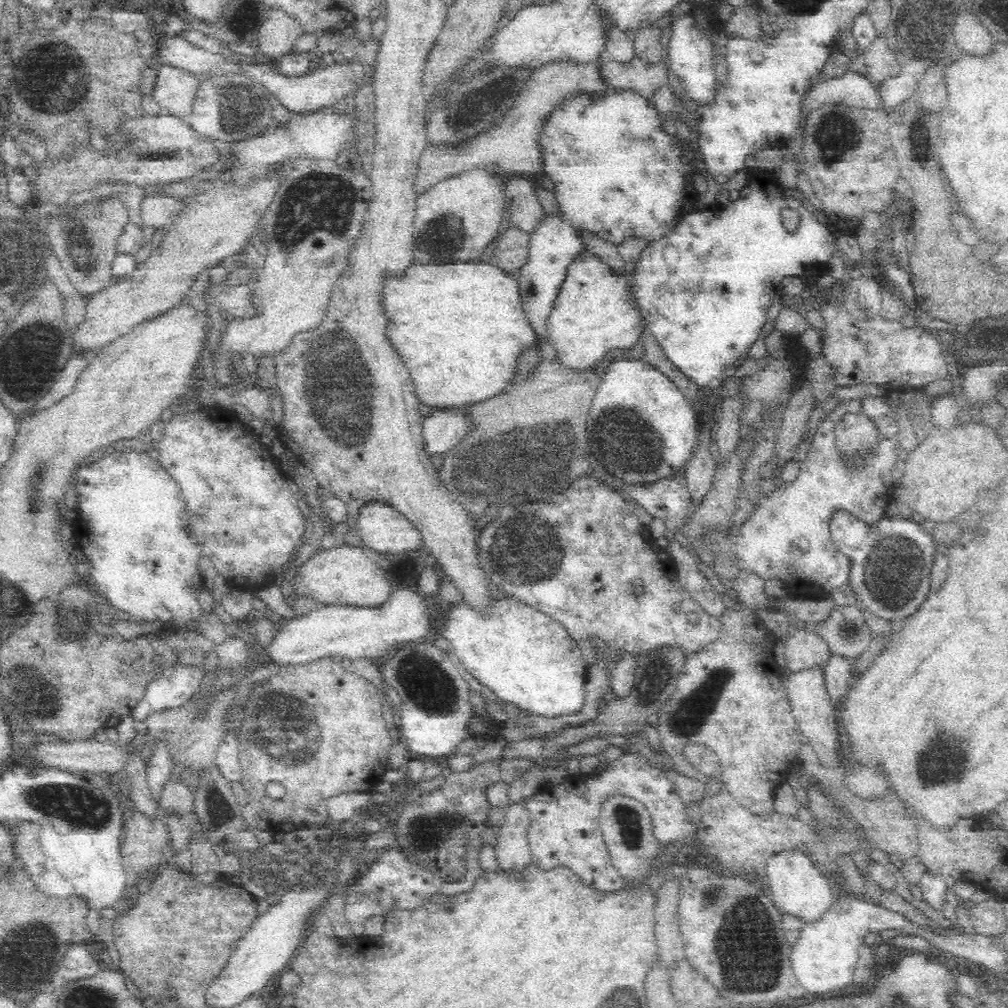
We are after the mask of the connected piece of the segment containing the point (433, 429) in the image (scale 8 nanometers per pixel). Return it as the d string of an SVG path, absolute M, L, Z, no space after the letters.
M432 411L429 417L423 417L423 424L421 430L421 446L424 454L431 456L433 454L440 454L448 450L451 446L456 444L456 440L460 438L460 434L466 432L466 421L462 417L451 416L451 414L438 413Z

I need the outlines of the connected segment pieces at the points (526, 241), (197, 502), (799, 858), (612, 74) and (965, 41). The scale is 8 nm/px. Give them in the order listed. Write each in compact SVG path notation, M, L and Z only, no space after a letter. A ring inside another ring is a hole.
M507 229L499 240L493 261L506 272L515 273L530 262L532 235L525 230Z
M202 407L195 413L174 415L162 429L163 435L157 443L160 453L158 461L170 476L180 484L182 494L188 502L188 510L192 516L192 528L196 532L203 554L214 565L217 572L225 578L232 578L230 585L238 584L256 585L258 580L264 580L270 570L282 566L293 551L308 533L308 521L305 509L290 489L285 476L278 474L279 459L272 449L262 448L257 442L257 433L248 434L242 430L242 424L235 416L224 416L223 410L211 407ZM202 428L208 430L222 430L222 434L202 434Z
M788 851L784 856L776 856L776 860L768 864L768 876L770 876L770 898L774 908L778 908L778 912L784 916L798 918L802 924L820 922L833 903L835 894L826 879L812 868L800 851Z
M635 58L631 65L620 66L610 59L605 59L597 64L596 79L604 85L602 93L610 95L632 91L644 101L652 103L655 92L667 82L668 62L657 62L660 65L648 67Z
M964 11L957 16L953 31L957 44L962 46L970 57L987 57L996 50L998 43L972 11Z

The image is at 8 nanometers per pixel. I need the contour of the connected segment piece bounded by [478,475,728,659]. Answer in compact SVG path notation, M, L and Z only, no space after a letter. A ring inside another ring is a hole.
M596 475L588 478L578 478L566 494L556 494L552 498L548 498L544 502L536 502L536 504L530 504L526 508L518 508L518 506L508 506L508 508L502 508L500 510L500 516L490 522L482 534L480 534L480 558L484 560L484 568L488 572L488 576L492 578L492 582L500 584L506 592L502 592L504 595L518 596L518 600L524 601L531 608L545 612L547 616L550 616L553 620L560 622L566 627L567 632L574 638L574 641L581 646L585 657L588 659L590 653L586 650L587 635L592 632L594 635L600 636L600 638L608 639L611 647L615 649L621 647L627 650L628 654L642 652L642 650L648 650L656 644L662 643L676 643L685 644L689 650L698 651L706 648L710 643L720 640L722 636L728 636L728 630L725 630L724 622L720 621L720 618L715 618L704 611L697 602L688 594L688 591L681 585L679 578L676 574L676 567L672 557L669 555L666 548L660 546L656 542L656 536L651 531L650 527L640 523L637 517L638 509L634 506L634 503L617 493L609 484L600 480ZM624 546L627 548L625 553L620 556L616 556L618 548Z

